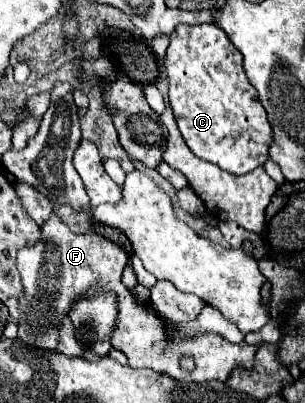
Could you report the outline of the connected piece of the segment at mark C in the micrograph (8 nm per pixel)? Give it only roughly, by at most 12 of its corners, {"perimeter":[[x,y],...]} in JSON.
{"perimeter":[[215,24],[171,34],[169,100],[197,158],[267,162],[271,126]]}

